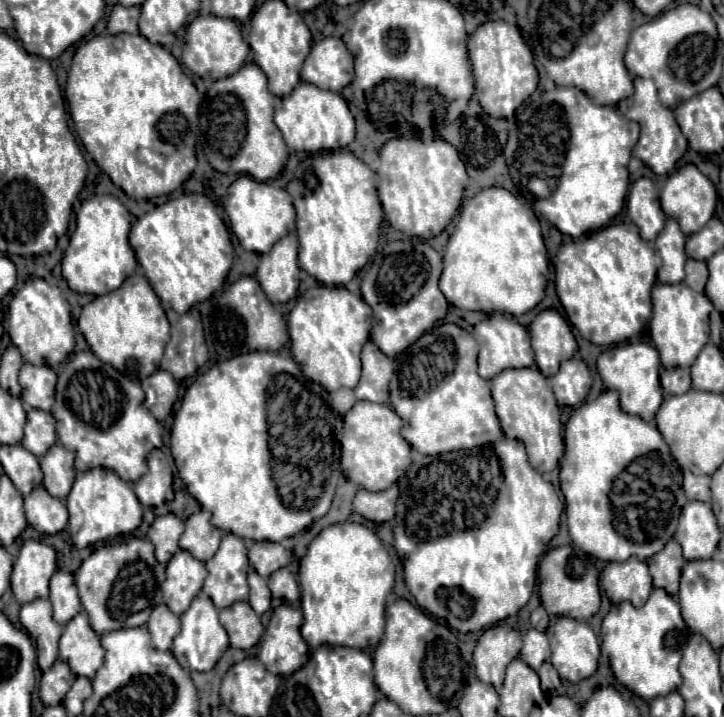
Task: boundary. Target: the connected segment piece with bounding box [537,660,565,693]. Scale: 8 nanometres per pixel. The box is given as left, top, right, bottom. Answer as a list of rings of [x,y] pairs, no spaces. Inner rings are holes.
[[[545,660],[543,662],[543,666],[537,670],[537,674],[539,674],[539,678],[541,678],[541,688],[543,688],[543,692],[549,692],[555,690],[555,688],[559,688],[562,682],[565,681],[565,678],[561,678],[559,674],[557,674],[557,670],[553,668],[553,664],[551,664],[551,660]]]

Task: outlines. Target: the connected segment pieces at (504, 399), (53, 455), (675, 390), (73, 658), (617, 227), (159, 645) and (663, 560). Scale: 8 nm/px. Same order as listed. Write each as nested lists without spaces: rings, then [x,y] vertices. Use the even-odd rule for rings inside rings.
[[[537,366],[503,370],[491,380],[491,394],[493,394],[495,412],[499,416],[505,436],[521,440],[525,444],[529,462],[537,472],[555,470],[563,454],[561,420],[559,420],[557,400],[553,398],[553,390],[547,378],[541,374],[541,370],[537,370]]]
[[[59,442],[53,444],[41,458],[43,486],[55,498],[65,498],[73,486],[75,480],[73,458],[75,454],[71,450],[65,450],[65,446],[61,446]]]
[[[687,368],[661,370],[661,386],[665,394],[685,394],[691,388],[691,376]]]
[[[85,612],[77,614],[77,618],[65,624],[65,632],[59,640],[59,660],[67,662],[75,676],[93,678],[93,674],[103,664],[103,656],[105,650],[101,640],[91,630]]]
[[[613,224],[601,228],[589,236],[563,244],[555,256],[555,290],[561,300],[569,322],[581,332],[581,336],[593,344],[617,344],[644,332],[651,318],[649,294],[657,281],[661,266],[655,259],[655,244],[645,242],[633,224]]]
[[[157,604],[153,606],[151,618],[147,620],[147,630],[155,650],[169,650],[179,630],[179,616],[175,616],[165,604]]]
[[[669,540],[661,552],[647,560],[649,572],[653,576],[653,586],[667,590],[671,596],[679,590],[679,576],[685,558],[681,554],[681,544],[677,540]]]

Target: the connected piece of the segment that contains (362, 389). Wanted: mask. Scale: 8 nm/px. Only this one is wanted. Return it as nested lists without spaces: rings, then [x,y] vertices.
[[[369,340],[363,346],[361,352],[361,362],[363,362],[363,372],[359,380],[359,392],[355,388],[355,396],[359,400],[369,400],[369,402],[389,402],[389,380],[393,376],[393,362],[377,350],[377,346]]]

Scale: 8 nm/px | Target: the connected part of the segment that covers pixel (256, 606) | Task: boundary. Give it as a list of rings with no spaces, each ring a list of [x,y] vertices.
[[[249,570],[249,604],[259,616],[271,606],[271,592],[267,580],[261,578],[255,570]]]

